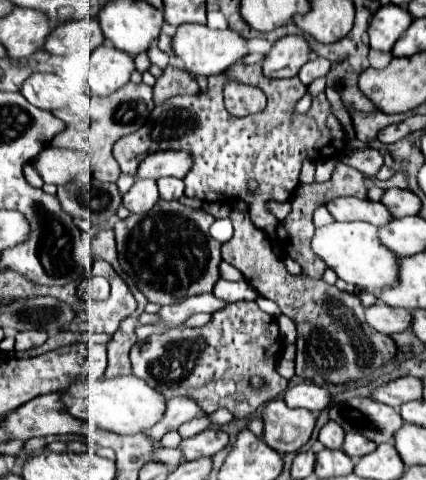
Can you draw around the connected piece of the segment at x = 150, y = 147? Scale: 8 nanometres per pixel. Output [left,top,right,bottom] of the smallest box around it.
[114,63,344,229]

